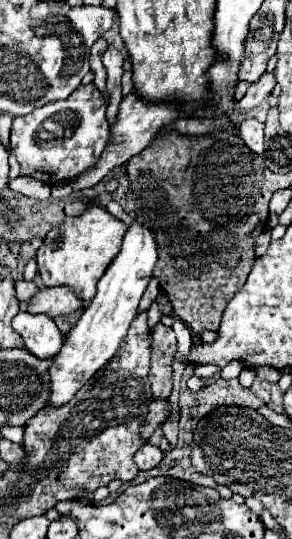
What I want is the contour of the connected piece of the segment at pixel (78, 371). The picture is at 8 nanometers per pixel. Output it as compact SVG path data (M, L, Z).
M135 218L131 222L131 226L127 228L127 234L123 238L117 258L113 258L109 268L105 270L103 278L99 280L95 298L91 300L91 304L87 304L83 316L71 328L71 332L67 334L67 340L63 342L63 348L55 356L55 362L49 370L49 374L51 374L49 404L51 406L61 406L61 404L69 402L69 398L73 398L73 394L83 384L87 384L89 378L101 366L105 366L113 358L113 354L117 352L121 340L125 338L133 318L137 316L141 296L143 296L143 292L151 280L153 268L157 264L157 254L159 254L159 250L157 250L155 232L149 230L145 224L137 222L137 218Z

